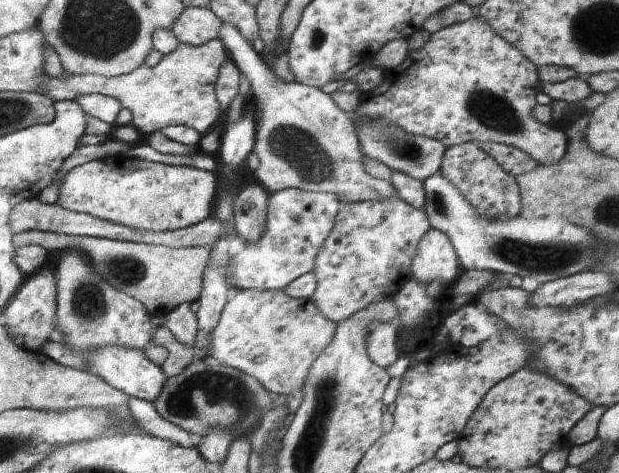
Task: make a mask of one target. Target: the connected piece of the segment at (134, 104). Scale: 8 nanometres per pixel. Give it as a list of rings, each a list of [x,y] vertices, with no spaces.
[[[220,38],[208,41],[202,46],[180,43],[172,54],[162,56],[161,61],[155,67],[150,68],[143,63],[129,73],[113,77],[99,74],[67,74],[65,71],[59,77],[51,77],[45,74],[42,82],[39,84],[40,88],[38,91],[52,99],[54,103],[62,102],[63,100],[77,101],[79,96],[87,94],[103,94],[114,97],[121,102],[122,108],[129,108],[133,115],[129,125],[135,127],[142,138],[145,135],[175,124],[185,124],[195,128],[195,131],[202,135],[202,133],[207,133],[213,127],[213,123],[221,117],[222,107],[216,96],[216,85],[214,83],[221,64],[227,59],[230,59],[229,53]]]

